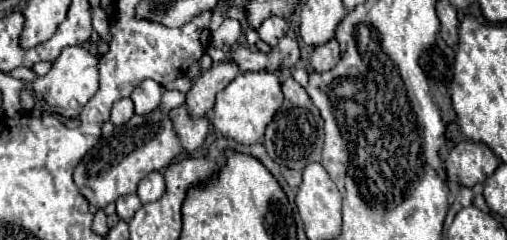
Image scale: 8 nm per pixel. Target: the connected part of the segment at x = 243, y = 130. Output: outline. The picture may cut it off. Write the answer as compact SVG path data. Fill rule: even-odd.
M244 72L238 74L218 96L214 106L212 124L222 134L240 144L256 144L264 140L264 130L282 106L284 96L280 90L280 78L274 72Z

